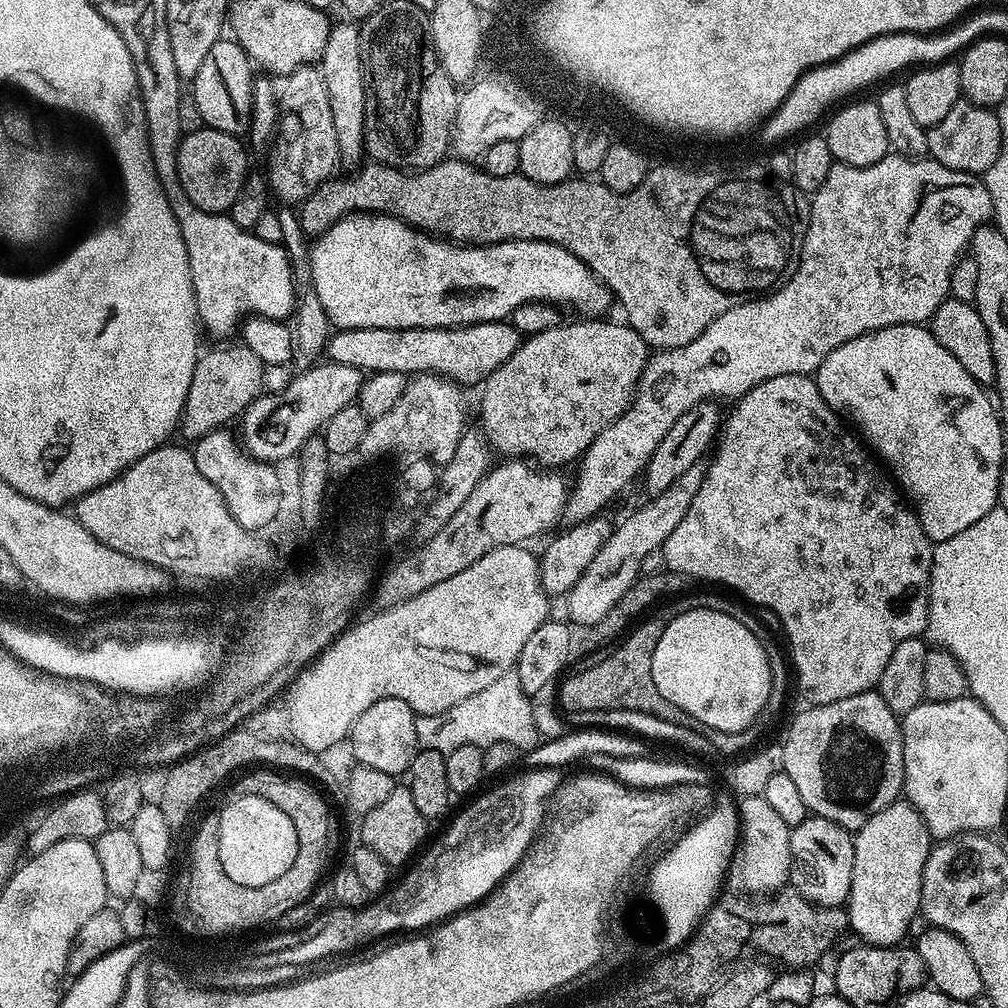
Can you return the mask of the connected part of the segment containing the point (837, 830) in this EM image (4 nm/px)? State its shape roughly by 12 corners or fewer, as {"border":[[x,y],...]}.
{"border":[[807,815],[790,829],[794,884],[840,908],[854,878],[854,836]]}

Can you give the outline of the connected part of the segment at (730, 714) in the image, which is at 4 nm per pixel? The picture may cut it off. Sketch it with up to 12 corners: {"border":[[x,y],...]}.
{"border":[[739,615],[668,621],[654,686],[697,725],[744,732],[772,693]]}

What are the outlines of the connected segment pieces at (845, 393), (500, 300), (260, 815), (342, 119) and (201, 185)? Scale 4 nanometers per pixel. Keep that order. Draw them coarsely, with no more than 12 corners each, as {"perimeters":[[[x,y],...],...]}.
{"perimeters":[[[927,327],[814,379],[933,545],[997,507],[993,397]],[[359,211],[312,243],[332,326],[463,328],[612,289],[541,240]],[[237,795],[215,825],[220,869],[266,886],[298,854],[294,822]],[[333,23],[318,67],[340,155],[361,155],[360,24]],[[187,133],[178,178],[190,202],[227,213],[250,175],[245,141]]]}

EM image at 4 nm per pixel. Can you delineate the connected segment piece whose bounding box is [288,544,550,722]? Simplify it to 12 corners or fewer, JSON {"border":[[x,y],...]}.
{"border":[[507,544],[344,629],[296,704],[442,714],[550,619]]}

